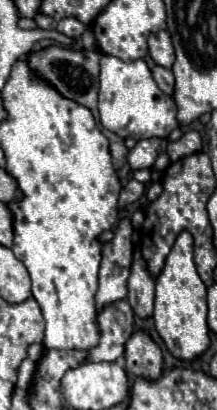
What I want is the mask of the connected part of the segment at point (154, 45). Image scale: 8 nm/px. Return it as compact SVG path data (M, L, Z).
M160 30L156 34L150 34L148 38L148 46L150 46L150 56L156 64L164 66L164 68L172 68L174 64L174 48L170 42L170 36L166 30Z

